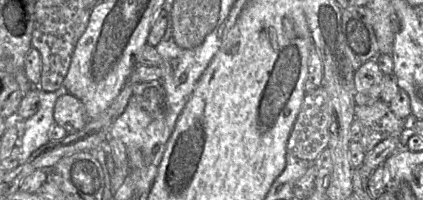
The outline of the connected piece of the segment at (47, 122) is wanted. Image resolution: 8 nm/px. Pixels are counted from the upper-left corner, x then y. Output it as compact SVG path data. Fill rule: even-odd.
M63 88L55 92L41 92L38 111L25 121L22 139L17 135L17 145L21 147L19 164L24 163L33 152L48 143L49 131L55 125L54 106L57 98L67 93Z

